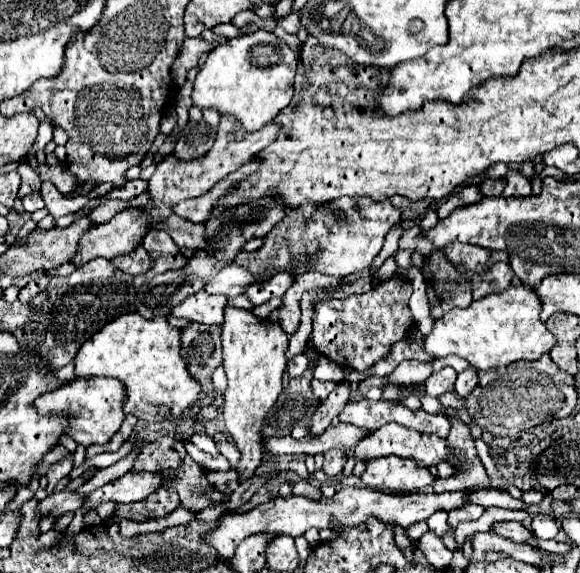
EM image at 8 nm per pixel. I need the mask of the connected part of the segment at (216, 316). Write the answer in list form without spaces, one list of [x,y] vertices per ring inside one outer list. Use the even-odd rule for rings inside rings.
[[[198,291],[180,305],[174,307],[174,317],[186,317],[196,323],[204,325],[222,325],[224,319],[224,307],[226,307],[226,297],[212,297],[206,291]]]

